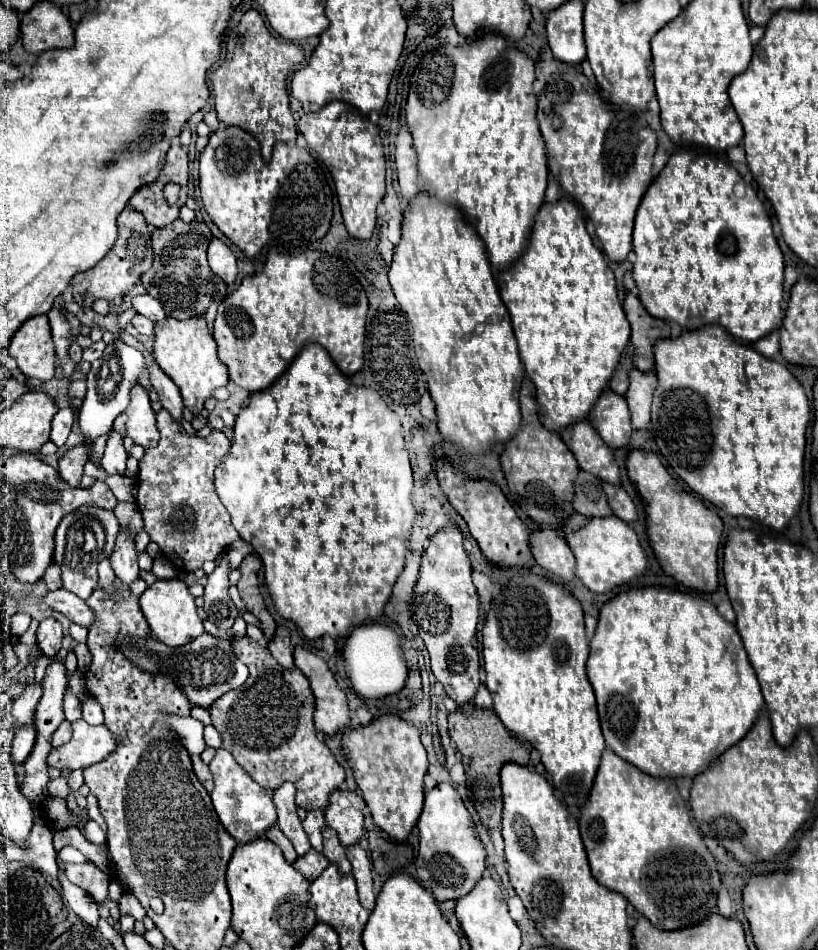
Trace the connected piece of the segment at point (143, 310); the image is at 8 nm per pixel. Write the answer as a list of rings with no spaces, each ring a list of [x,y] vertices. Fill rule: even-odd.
[[[142,294],[142,296],[132,298],[132,304],[134,304],[134,308],[138,310],[138,314],[150,318],[152,322],[162,322],[162,320],[166,318],[160,302],[158,302],[156,298],[150,298],[148,294]]]

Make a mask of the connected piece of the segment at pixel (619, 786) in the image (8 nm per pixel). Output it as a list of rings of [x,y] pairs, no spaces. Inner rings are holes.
[[[604,750],[590,798],[580,814],[580,834],[596,882],[622,894],[656,928],[670,932],[692,928],[706,920],[708,914],[718,912],[720,876],[716,864],[704,846],[702,836],[696,832],[686,802],[678,794],[674,782],[650,778],[610,754],[610,750]]]

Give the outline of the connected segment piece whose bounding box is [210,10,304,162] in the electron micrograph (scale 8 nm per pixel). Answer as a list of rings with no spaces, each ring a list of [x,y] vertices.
[[[248,10],[236,28],[222,38],[224,58],[212,72],[214,108],[224,126],[238,126],[250,132],[262,148],[262,158],[268,162],[276,142],[296,140],[296,122],[288,106],[288,72],[304,60],[298,44],[284,42],[272,36],[256,10]]]

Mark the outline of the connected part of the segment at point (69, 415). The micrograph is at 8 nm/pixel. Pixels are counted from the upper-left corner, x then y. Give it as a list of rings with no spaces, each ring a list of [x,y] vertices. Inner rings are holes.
[[[60,408],[58,414],[52,420],[52,432],[50,432],[50,440],[56,446],[62,446],[70,434],[70,428],[74,424],[74,412],[72,408]]]

